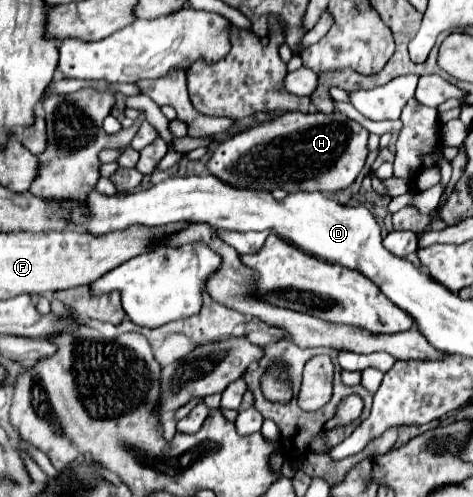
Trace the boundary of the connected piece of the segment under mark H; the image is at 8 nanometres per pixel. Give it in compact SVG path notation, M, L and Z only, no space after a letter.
M284 113L220 143L208 159L206 169L214 177L224 179L224 183L242 189L274 191L274 187L282 187L288 193L336 193L356 181L366 157L368 131L360 123L340 113Z

